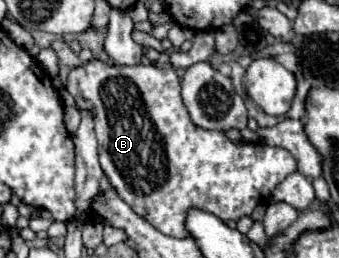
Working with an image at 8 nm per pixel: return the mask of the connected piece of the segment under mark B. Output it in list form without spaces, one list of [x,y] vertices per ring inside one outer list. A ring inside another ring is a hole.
[[[91,60],[75,70],[69,72],[69,78],[67,78],[67,86],[65,86],[77,100],[77,106],[79,108],[87,108],[93,118],[95,118],[95,132],[97,132],[97,140],[99,140],[99,162],[101,162],[101,168],[103,172],[109,176],[115,192],[131,206],[131,210],[139,216],[143,216],[151,226],[155,226],[159,232],[167,234],[167,236],[175,236],[175,238],[185,238],[185,212],[189,208],[201,208],[205,212],[211,212],[215,216],[219,216],[221,220],[229,222],[237,222],[241,216],[251,216],[253,208],[261,202],[265,202],[273,188],[285,180],[289,174],[293,174],[297,170],[297,164],[293,160],[293,156],[289,152],[285,152],[283,148],[273,148],[273,146],[267,146],[267,144],[251,144],[251,142],[231,142],[225,132],[209,132],[207,128],[197,128],[191,120],[189,120],[189,112],[181,100],[181,84],[179,84],[179,78],[175,74],[175,70],[171,66],[165,66],[165,68],[159,68],[159,66],[143,66],[143,64],[137,64],[137,66],[109,66],[101,60]]]

